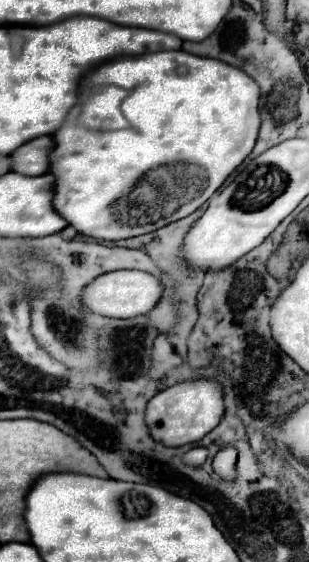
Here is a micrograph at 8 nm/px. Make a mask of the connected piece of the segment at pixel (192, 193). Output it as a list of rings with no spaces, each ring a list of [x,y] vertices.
[[[158,51],[158,53],[150,53],[150,55],[120,55],[120,59],[108,59],[106,63],[100,63],[98,67],[90,69],[84,77],[82,83],[90,83],[90,85],[118,85],[126,91],[130,91],[130,95],[126,97],[126,101],[122,103],[122,113],[128,119],[130,127],[128,129],[118,129],[118,131],[90,131],[86,127],[80,125],[64,125],[60,127],[54,135],[54,149],[50,153],[50,171],[56,179],[56,193],[54,193],[54,209],[58,211],[58,215],[62,215],[68,225],[72,225],[78,233],[88,235],[88,237],[96,237],[96,239],[130,239],[130,237],[138,237],[144,233],[152,233],[160,227],[166,227],[172,221],[178,221],[190,213],[194,213],[202,203],[206,203],[212,193],[224,183],[224,179],[248,157],[248,153],[252,151],[256,137],[258,137],[258,129],[260,129],[260,113],[258,113],[258,97],[260,97],[260,89],[256,85],[256,81],[252,77],[248,77],[246,73],[242,73],[238,67],[226,65],[218,59],[208,59],[208,57],[198,57],[186,51]]]

